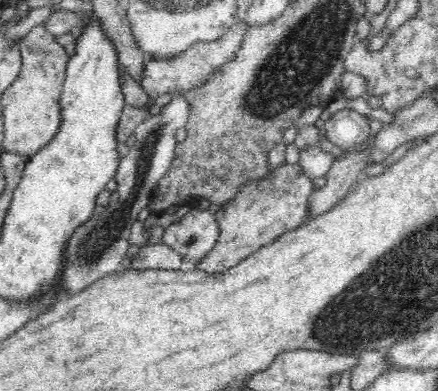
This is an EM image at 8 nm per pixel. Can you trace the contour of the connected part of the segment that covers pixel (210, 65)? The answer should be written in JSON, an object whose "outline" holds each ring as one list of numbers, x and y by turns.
{"outline":[[239,21,238,25,231,27,231,30,213,41,195,42,188,50,178,53,169,59,147,58,144,65,141,87,145,93,152,98,152,101,161,94,186,93,194,87,203,85,211,80,212,75,221,67,236,58,236,53,240,49,243,36,247,32,248,24]]}

